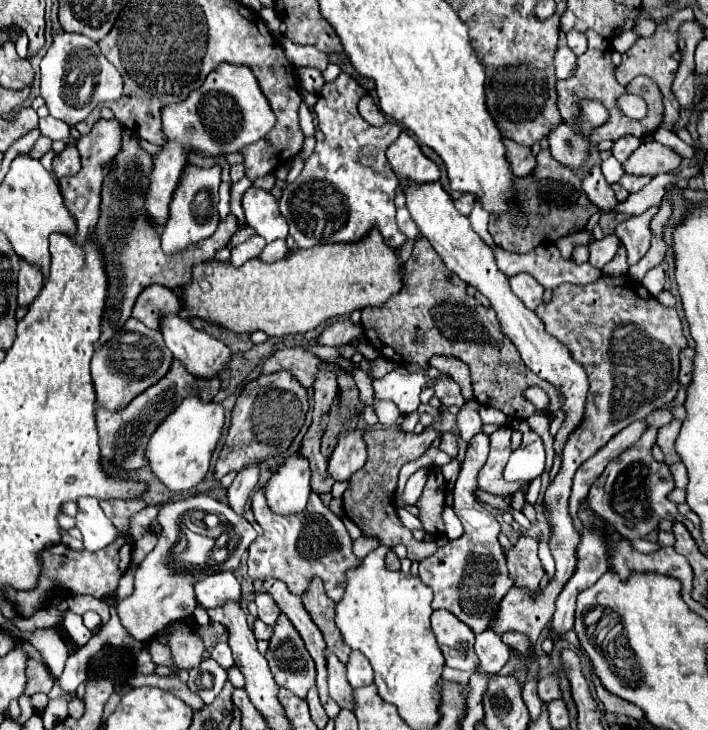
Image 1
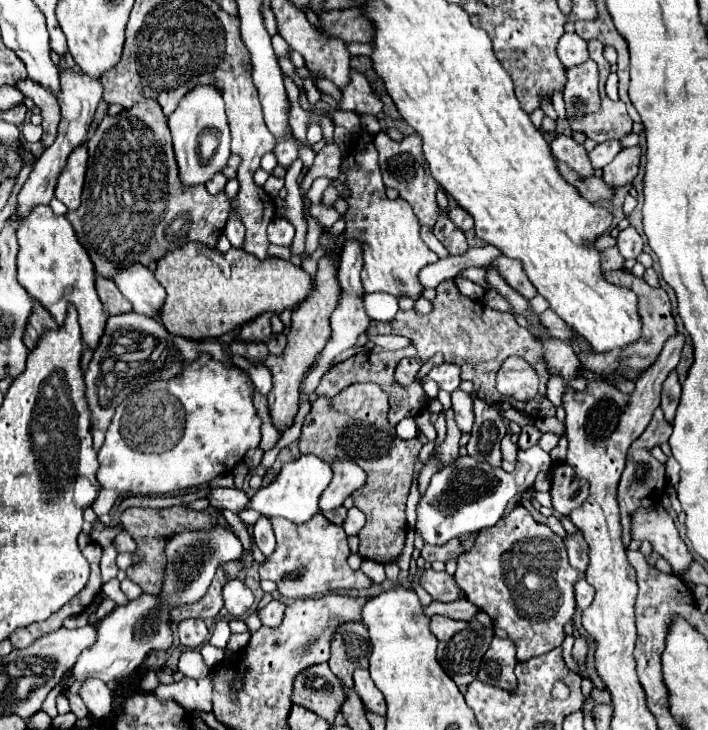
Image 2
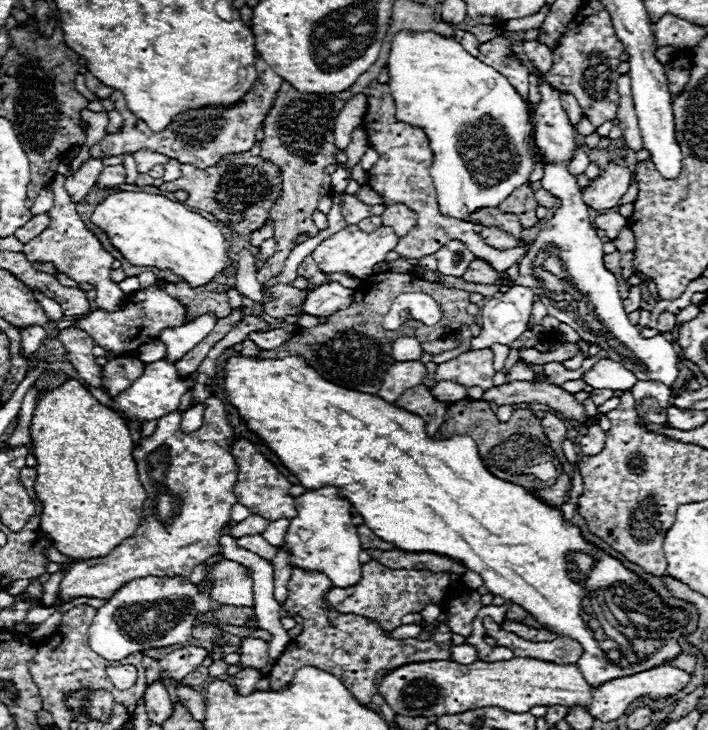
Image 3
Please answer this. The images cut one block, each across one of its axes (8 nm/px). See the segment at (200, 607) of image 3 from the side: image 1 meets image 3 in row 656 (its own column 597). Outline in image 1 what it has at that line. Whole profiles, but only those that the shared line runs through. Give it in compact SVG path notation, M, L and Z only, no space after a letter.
M584 100L584 102L582 102L580 128L582 128L586 134L588 134L592 128L600 126L606 118L608 118L608 112L606 112L606 108L604 108L600 102L596 102L596 100L592 100L592 102Z

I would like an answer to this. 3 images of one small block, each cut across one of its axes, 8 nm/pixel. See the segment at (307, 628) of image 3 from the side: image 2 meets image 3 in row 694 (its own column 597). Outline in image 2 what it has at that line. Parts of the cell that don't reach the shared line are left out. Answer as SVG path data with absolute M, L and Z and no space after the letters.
M616 270L616 272L606 272L606 278L618 286L626 286L626 288L632 288L636 294L638 294L638 312L640 312L640 318L642 318L642 336L626 346L624 350L610 350L610 352L604 352L604 354L598 354L594 352L590 346L578 354L580 362L584 364L584 368L596 372L596 374L602 374L602 376L616 376L616 378L624 378L624 380L632 380L636 378L642 370L646 370L648 366L652 366L652 362L658 358L664 342L676 334L676 322L674 322L674 316L672 316L672 304L670 304L670 298L666 294L664 288L652 288L644 278L638 278L634 276L630 270Z

